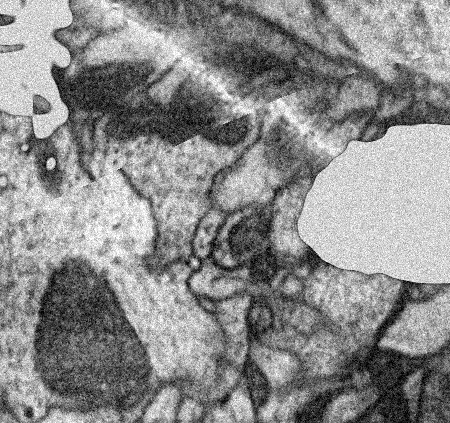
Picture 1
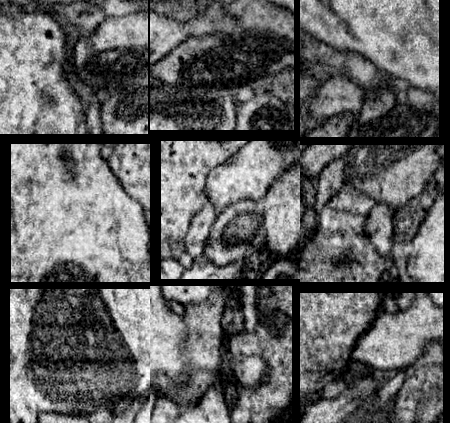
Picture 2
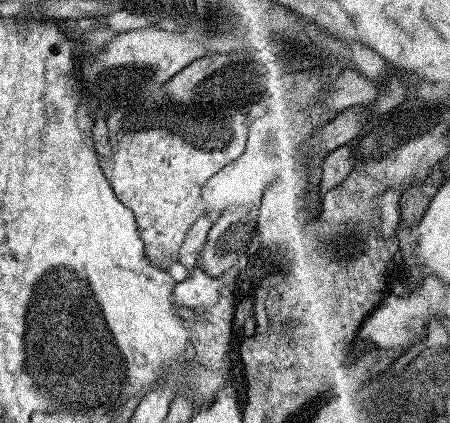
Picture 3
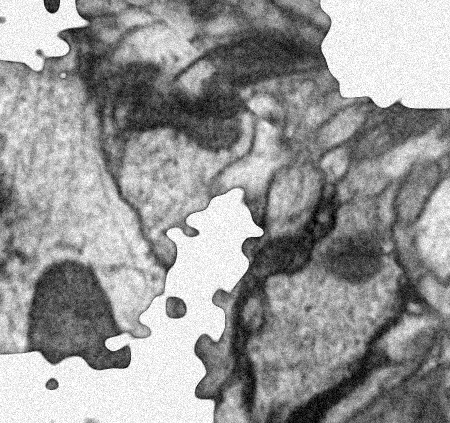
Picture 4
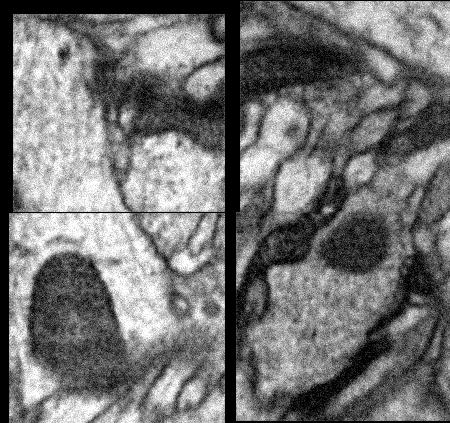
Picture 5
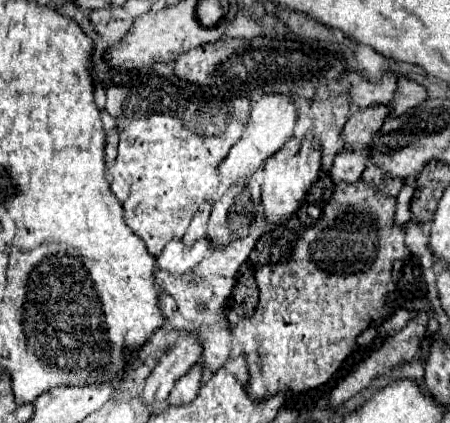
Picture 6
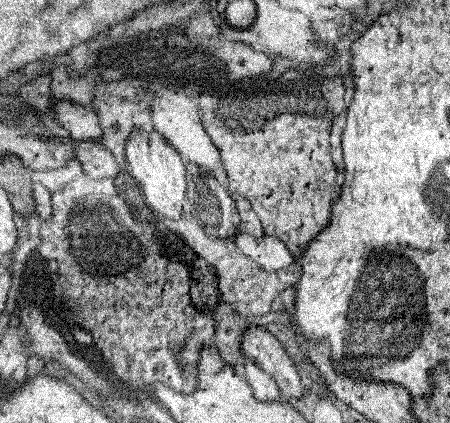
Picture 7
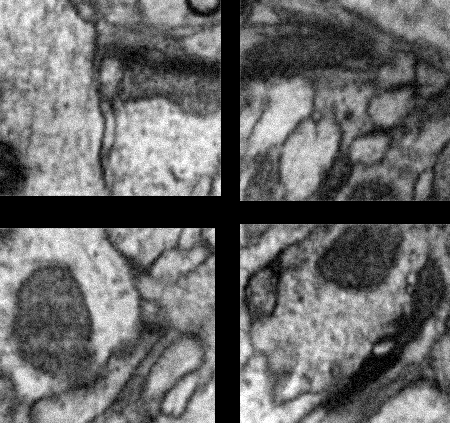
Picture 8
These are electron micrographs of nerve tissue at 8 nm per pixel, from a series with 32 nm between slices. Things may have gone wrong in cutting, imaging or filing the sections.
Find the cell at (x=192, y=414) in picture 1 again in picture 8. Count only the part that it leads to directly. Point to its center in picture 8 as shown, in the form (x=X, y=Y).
(x=174, y=402)

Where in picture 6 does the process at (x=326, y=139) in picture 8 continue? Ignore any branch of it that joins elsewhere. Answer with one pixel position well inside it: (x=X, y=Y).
(x=288, y=175)

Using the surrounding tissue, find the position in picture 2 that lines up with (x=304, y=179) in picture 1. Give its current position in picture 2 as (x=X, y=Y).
(x=295, y=178)

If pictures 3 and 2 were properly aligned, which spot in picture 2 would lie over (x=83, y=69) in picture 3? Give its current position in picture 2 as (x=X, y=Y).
(x=78, y=52)

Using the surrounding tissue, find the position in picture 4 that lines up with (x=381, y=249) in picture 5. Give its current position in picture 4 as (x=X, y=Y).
(x=380, y=259)

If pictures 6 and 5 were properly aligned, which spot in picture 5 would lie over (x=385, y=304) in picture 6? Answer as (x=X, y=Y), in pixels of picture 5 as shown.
(x=395, y=301)

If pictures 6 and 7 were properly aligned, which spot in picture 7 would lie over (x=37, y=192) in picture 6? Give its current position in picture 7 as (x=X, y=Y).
(x=412, y=192)

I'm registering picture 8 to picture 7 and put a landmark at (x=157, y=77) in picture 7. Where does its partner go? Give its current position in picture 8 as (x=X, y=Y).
(x=307, y=66)

